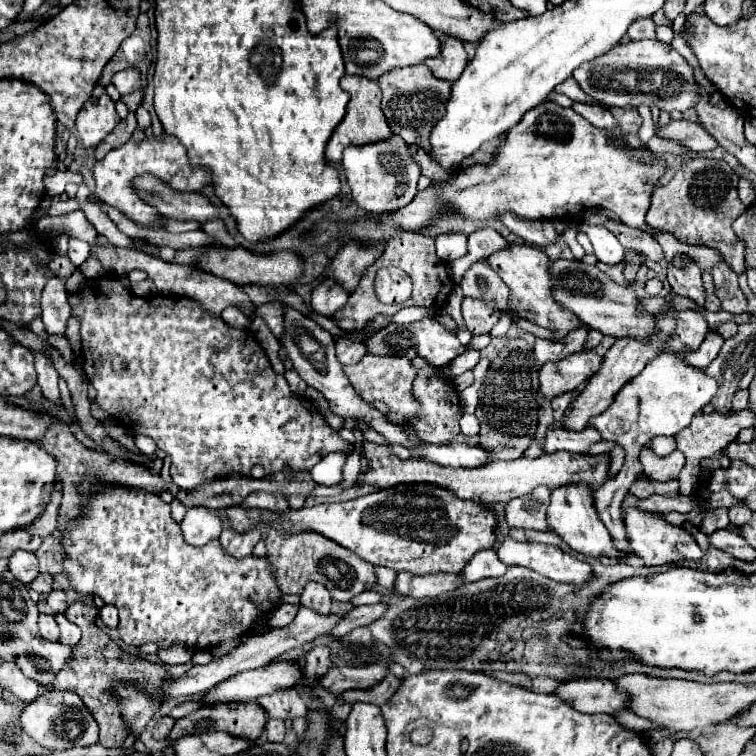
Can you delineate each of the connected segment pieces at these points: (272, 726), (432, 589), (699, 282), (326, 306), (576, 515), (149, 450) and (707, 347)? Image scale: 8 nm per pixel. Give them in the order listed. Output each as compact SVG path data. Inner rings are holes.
M267 719L263 739L271 741L271 743L281 743L283 737L285 737L285 725L283 725L283 721L281 719Z
M401 571L397 575L395 591L407 597L437 597L447 591L455 591L465 583L461 573L433 573L433 575L411 575Z
M689 263L683 269L675 269L673 265L669 265L667 281L669 281L673 293L677 293L681 297L689 297L699 307L705 307L705 287L703 287L703 279L701 279L701 269L697 265Z
M325 279L313 289L311 307L321 315L331 317L333 311L337 311L337 307L345 305L347 297L349 297L349 291L343 285L339 285L335 279Z
M571 483L561 485L553 489L551 493L551 505L549 505L549 517L547 517L551 529L575 551L579 551L585 557L609 557L613 561L621 561L623 557L613 547L613 539L607 531L607 527L601 523L595 505L593 505L593 489L589 489L585 483Z
M135 435L135 445L141 449L141 453L145 455L153 455L157 451L157 445L153 439L149 439L147 435Z
M709 333L697 351L685 351L685 355L681 357L685 357L687 363L693 363L695 367L705 369L717 357L721 345L723 345L723 339L717 333Z

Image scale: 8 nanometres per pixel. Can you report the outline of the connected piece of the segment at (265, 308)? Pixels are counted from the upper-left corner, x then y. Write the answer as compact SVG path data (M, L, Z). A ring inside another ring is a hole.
M273 301L273 303L265 303L261 307L255 307L253 317L261 317L275 337L283 335L283 307L281 307L281 303Z

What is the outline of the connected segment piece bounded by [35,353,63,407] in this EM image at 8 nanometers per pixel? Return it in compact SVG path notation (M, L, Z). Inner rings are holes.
M35 353L35 369L37 369L37 385L41 387L43 397L49 399L51 403L63 407L61 393L59 393L59 387L57 387L59 373L55 371L53 363L49 361L49 357L45 353Z

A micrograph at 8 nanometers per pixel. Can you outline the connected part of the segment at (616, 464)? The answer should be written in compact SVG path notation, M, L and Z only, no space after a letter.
M615 445L615 449L609 453L609 479L613 479L621 468L625 461L625 452L619 445Z

